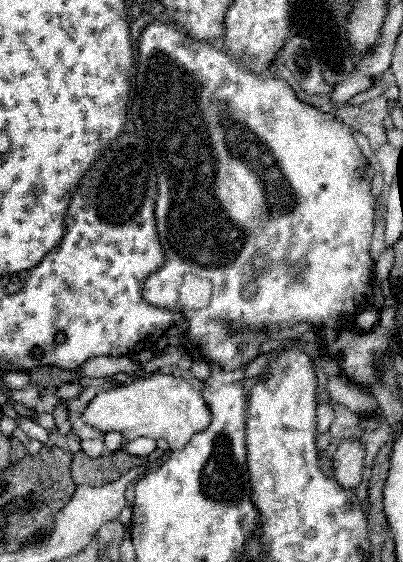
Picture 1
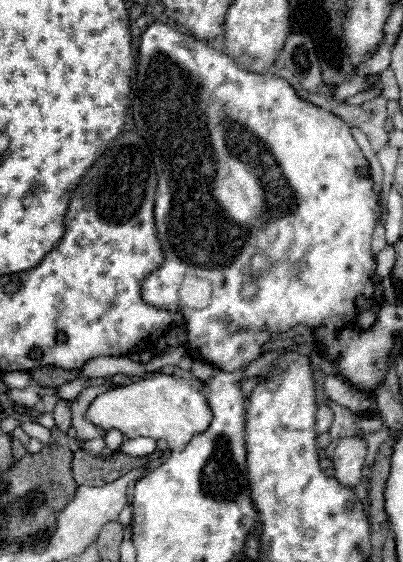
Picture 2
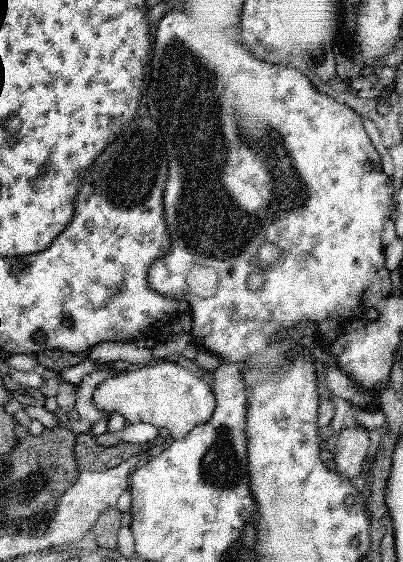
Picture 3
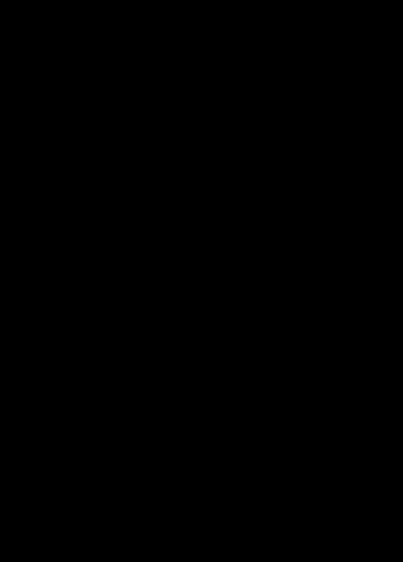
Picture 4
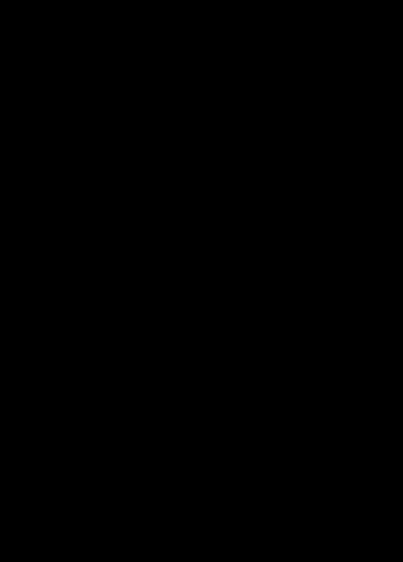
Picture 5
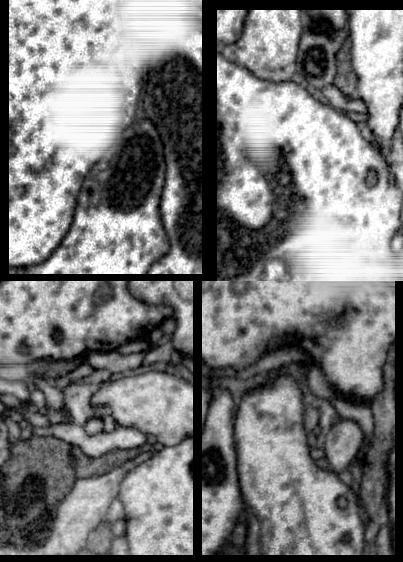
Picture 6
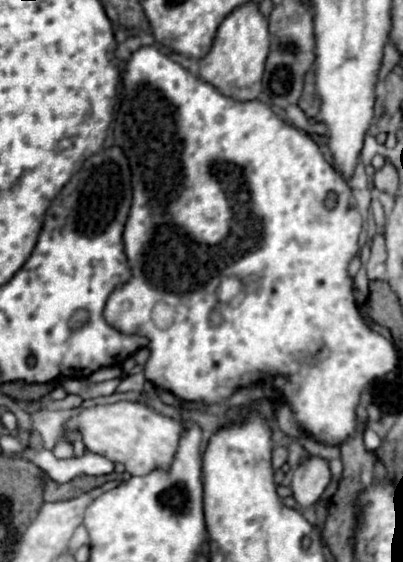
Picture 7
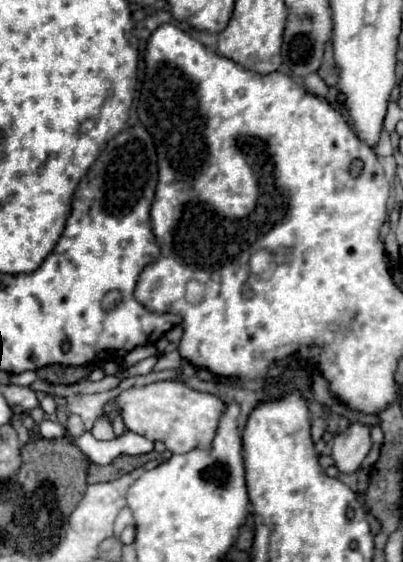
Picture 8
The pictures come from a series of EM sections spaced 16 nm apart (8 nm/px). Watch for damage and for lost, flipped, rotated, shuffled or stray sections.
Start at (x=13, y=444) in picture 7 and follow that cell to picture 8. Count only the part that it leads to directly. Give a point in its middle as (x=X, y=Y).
(x=51, y=429)

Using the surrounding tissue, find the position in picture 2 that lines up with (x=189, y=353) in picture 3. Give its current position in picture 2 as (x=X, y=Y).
(x=184, y=365)

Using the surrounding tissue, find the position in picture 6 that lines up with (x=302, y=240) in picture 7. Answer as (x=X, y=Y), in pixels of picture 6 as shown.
(x=345, y=218)

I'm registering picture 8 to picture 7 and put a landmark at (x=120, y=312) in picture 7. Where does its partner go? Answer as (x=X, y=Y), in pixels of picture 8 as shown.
(x=152, y=291)

